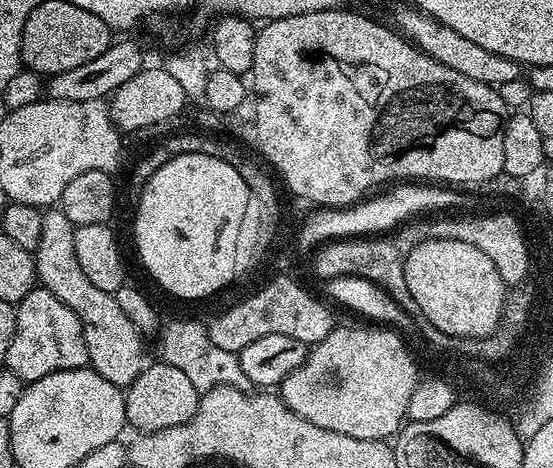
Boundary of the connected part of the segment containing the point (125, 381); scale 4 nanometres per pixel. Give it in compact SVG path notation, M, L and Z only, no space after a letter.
M50 209L42 216L42 233L40 245L33 251L34 268L38 273L37 282L52 292L60 301L64 301L72 313L76 313L82 322L86 344L88 345L89 366L112 385L123 389L142 372L143 332L120 309L117 298L111 292L92 285L88 277L84 277L84 269L80 269L80 261L76 261L75 225L60 209Z

